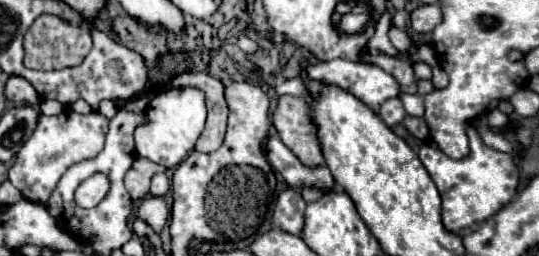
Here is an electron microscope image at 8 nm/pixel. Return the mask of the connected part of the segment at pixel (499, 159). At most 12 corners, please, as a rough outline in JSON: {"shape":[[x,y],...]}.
{"shape":[[466,127],[470,155],[434,141],[418,157],[442,197],[450,233],[490,219],[516,197],[508,153]]}

